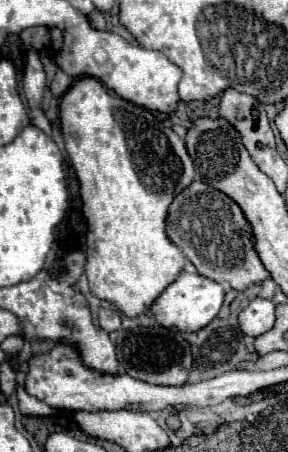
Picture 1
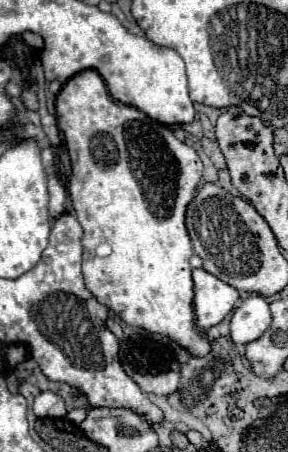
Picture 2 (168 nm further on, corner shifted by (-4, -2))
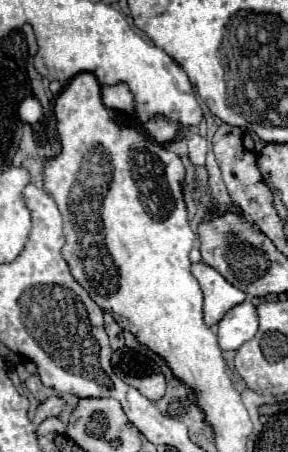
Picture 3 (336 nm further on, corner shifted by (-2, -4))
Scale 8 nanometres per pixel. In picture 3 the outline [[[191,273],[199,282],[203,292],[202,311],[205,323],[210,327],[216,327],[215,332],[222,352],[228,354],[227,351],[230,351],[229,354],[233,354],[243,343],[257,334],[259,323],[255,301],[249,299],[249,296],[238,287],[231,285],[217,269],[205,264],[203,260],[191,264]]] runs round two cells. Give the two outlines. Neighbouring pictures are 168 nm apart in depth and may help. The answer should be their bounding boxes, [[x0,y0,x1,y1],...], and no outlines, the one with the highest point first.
[[191,260,249,327],[215,299,258,354]]

